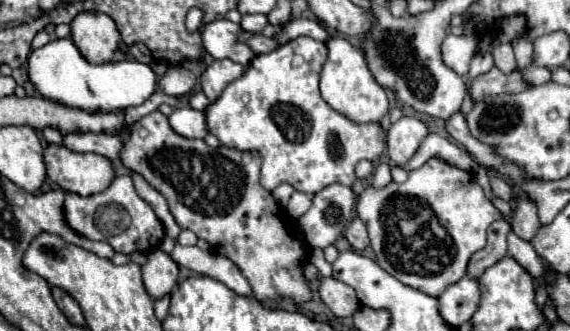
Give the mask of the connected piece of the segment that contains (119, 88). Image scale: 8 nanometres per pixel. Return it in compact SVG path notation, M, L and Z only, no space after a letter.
M57 38L43 48L33 50L29 56L29 80L43 94L43 98L89 112L97 108L103 112L117 112L127 106L139 106L155 92L157 86L157 74L149 64L123 60L95 66L81 56L71 38Z

